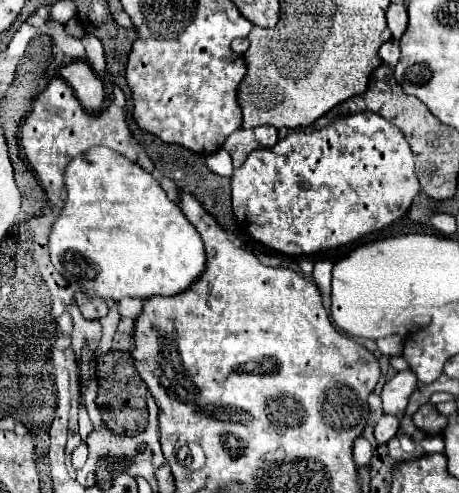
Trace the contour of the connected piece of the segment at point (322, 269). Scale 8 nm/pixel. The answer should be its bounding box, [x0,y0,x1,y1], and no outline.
[314,260,332,294]

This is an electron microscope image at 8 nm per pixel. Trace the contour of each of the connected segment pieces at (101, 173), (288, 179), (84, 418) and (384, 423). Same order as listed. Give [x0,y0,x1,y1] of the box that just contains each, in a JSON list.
[[50,146,206,302],[232,112,420,256],[78,393,94,442],[374,416,400,446]]

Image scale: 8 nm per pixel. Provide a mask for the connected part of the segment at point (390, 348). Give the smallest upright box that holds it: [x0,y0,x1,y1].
[376,336,402,356]

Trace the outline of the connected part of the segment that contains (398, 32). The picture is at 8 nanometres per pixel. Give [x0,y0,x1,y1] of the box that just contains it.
[386,4,408,40]

